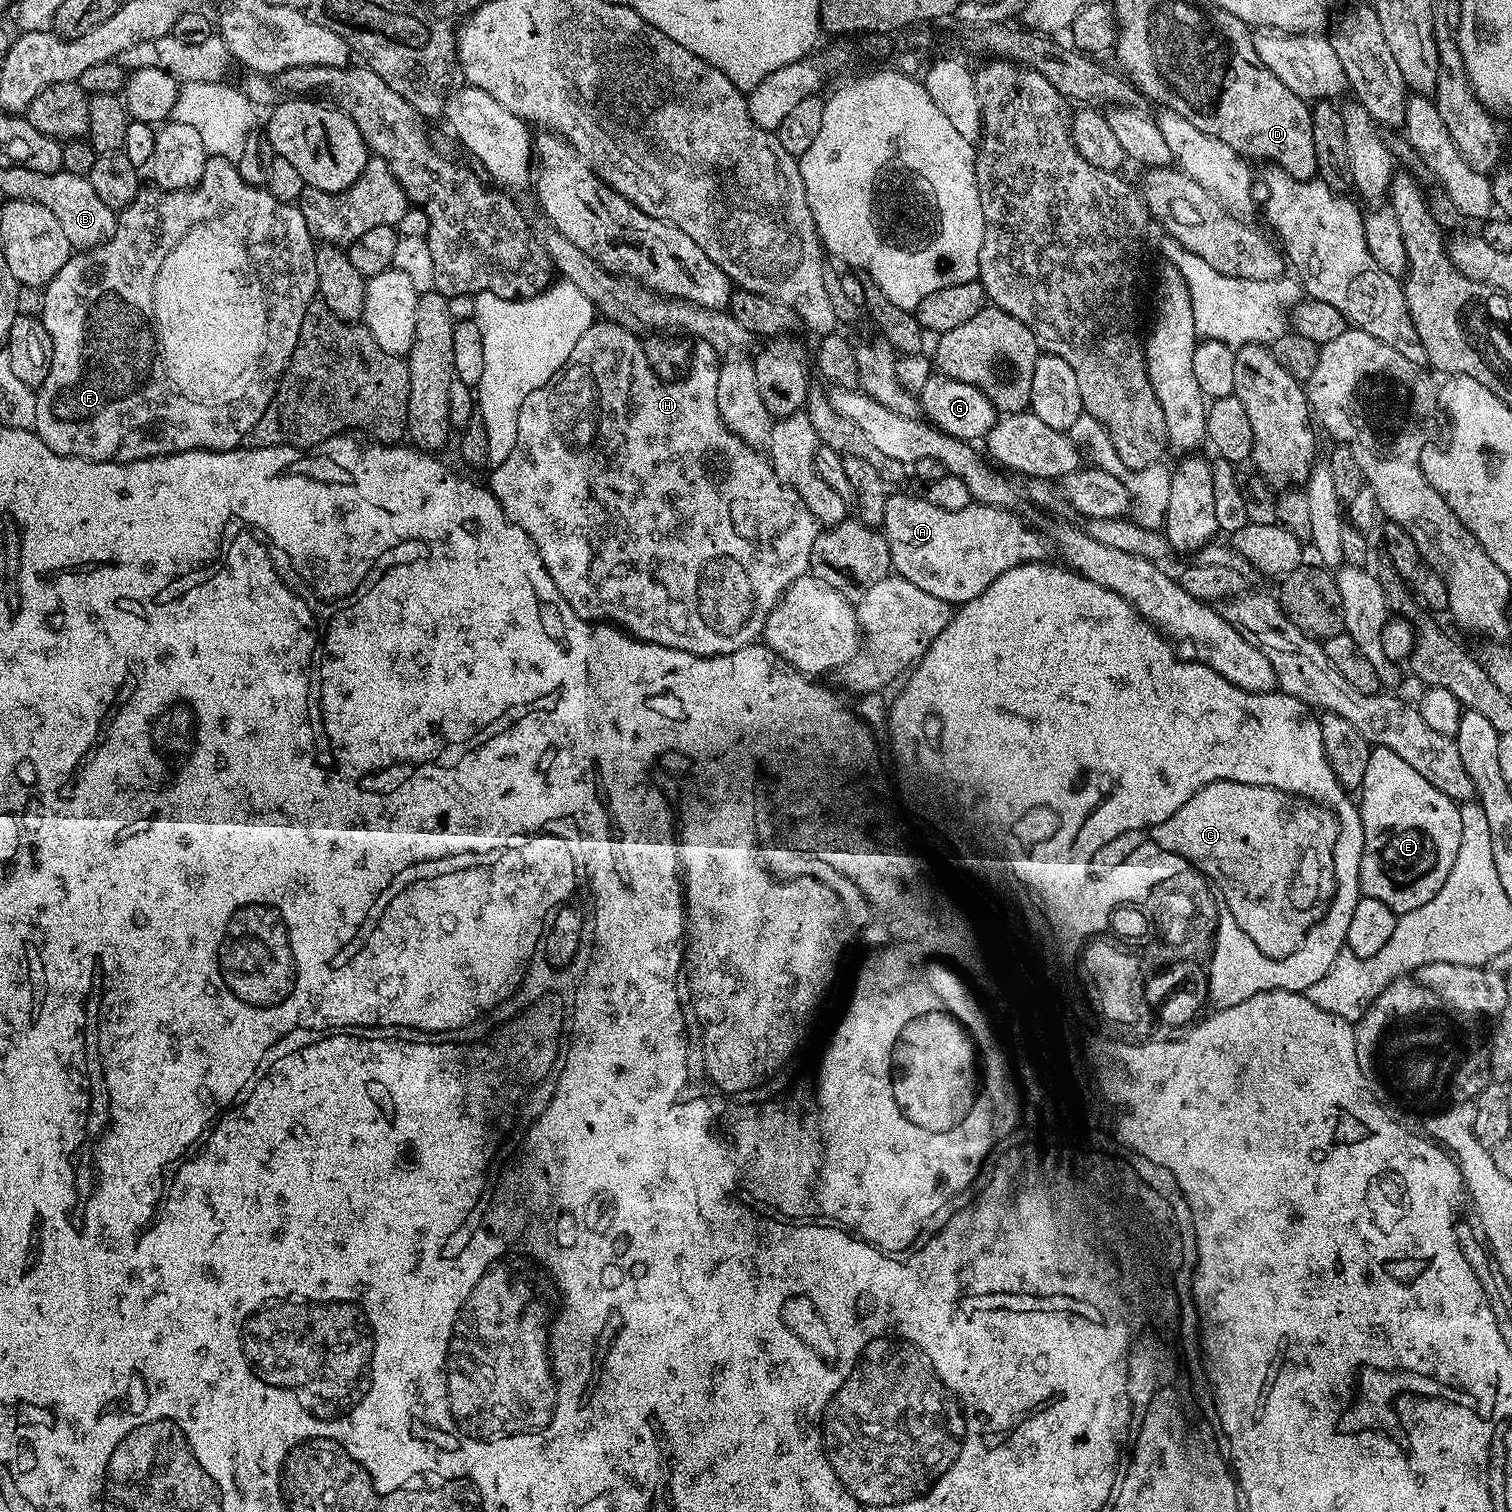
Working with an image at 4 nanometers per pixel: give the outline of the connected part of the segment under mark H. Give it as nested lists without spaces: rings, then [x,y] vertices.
[[[601,319],[599,322],[594,322],[590,326],[590,330],[586,330],[586,334],[582,334],[582,338],[578,338],[578,343],[574,345],[574,351],[571,352],[568,363],[559,372],[555,372],[550,379],[543,381],[534,390],[534,394],[526,397],[526,402],[522,402],[522,410],[518,410],[518,442],[514,442],[514,451],[510,453],[510,458],[506,458],[506,462],[502,462],[502,466],[491,469],[490,491],[496,495],[496,501],[502,506],[509,522],[517,524],[532,539],[550,578],[554,578],[554,586],[558,586],[558,594],[562,594],[562,598],[566,598],[566,602],[570,606],[570,610],[574,610],[574,614],[578,614],[584,620],[607,622],[617,628],[623,628],[635,640],[645,640],[647,644],[666,646],[674,650],[689,652],[695,656],[730,654],[734,650],[742,650],[742,646],[757,643],[763,637],[766,618],[774,610],[774,606],[782,598],[784,591],[797,578],[809,571],[818,525],[814,514],[810,514],[810,510],[806,510],[806,502],[802,502],[802,498],[798,498],[798,494],[794,494],[794,490],[790,490],[790,486],[783,484],[778,478],[778,474],[774,474],[767,455],[761,454],[746,442],[742,442],[742,438],[738,438],[726,426],[726,422],[722,422],[722,414],[718,414],[718,374],[720,369],[716,349],[711,348],[708,344],[697,343],[691,353],[688,370],[679,378],[663,380],[647,364],[641,341],[641,337],[637,336],[635,332],[628,332],[622,326],[613,324],[611,320]]]

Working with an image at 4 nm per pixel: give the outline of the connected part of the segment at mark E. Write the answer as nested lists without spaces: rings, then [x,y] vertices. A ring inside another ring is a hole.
[[[1376,746],[1373,747],[1370,754],[1370,762],[1366,762],[1366,778],[1358,790],[1358,807],[1362,818],[1362,830],[1364,831],[1364,853],[1362,854],[1362,866],[1360,867],[1361,893],[1367,899],[1377,900],[1386,906],[1390,906],[1390,910],[1397,914],[1418,910],[1418,906],[1426,906],[1426,902],[1430,902],[1430,898],[1434,898],[1434,894],[1438,894],[1438,890],[1442,890],[1446,878],[1450,878],[1450,870],[1454,870],[1454,862],[1458,858],[1458,846],[1462,846],[1460,804],[1444,794],[1442,790],[1432,786],[1426,778],[1422,778],[1422,775],[1414,770],[1414,767],[1408,765],[1406,758],[1398,758],[1398,754],[1394,754],[1394,750]]]

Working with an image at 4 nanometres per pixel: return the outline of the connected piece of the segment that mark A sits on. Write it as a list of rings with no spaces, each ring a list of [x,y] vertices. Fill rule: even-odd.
[[[900,492],[897,494],[889,495],[888,501],[886,502],[886,506],[884,507],[884,523],[882,525],[882,531],[884,534],[884,541],[888,544],[888,549],[890,550],[890,568],[893,573],[897,576],[901,576],[902,578],[906,578],[906,582],[914,582],[914,586],[918,586],[918,590],[926,590],[926,594],[934,594],[934,598],[942,598],[942,602],[946,602],[947,604],[953,606],[959,606],[965,604],[966,602],[970,602],[974,598],[978,598],[978,594],[982,594],[982,590],[986,590],[986,586],[990,586],[990,582],[994,582],[994,578],[998,578],[998,574],[1006,574],[1006,570],[1012,570],[1014,566],[1022,566],[1023,564],[1035,564],[1037,562],[1044,562],[1049,559],[1048,556],[1048,544],[1049,541],[1046,539],[1044,541],[1044,536],[1040,532],[1035,532],[1034,529],[1031,528],[1030,525],[1027,524],[1024,520],[1019,520],[1018,517],[1015,516],[1015,511],[1006,509],[1006,508],[995,508],[993,504],[977,504],[975,502],[968,504],[962,510],[942,510],[942,506],[934,506],[934,502],[930,502],[923,495],[920,496],[907,496],[906,493]]]

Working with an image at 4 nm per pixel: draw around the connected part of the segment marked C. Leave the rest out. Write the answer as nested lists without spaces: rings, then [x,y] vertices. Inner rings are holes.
[[[1219,780],[1202,786],[1202,790],[1198,790],[1198,794],[1194,794],[1185,804],[1178,806],[1178,810],[1174,810],[1174,814],[1170,814],[1170,818],[1166,818],[1166,822],[1158,822],[1154,825],[1150,829],[1150,840],[1151,843],[1162,846],[1162,850],[1170,850],[1170,854],[1178,854],[1182,858],[1186,858],[1198,871],[1205,872],[1216,884],[1226,911],[1234,914],[1234,922],[1238,922],[1238,926],[1242,926],[1242,930],[1246,930],[1250,942],[1254,942],[1267,956],[1281,960],[1283,956],[1294,954],[1298,950],[1298,946],[1302,946],[1302,942],[1308,936],[1308,931],[1315,928],[1324,919],[1326,910],[1332,904],[1332,895],[1336,892],[1335,843],[1338,842],[1339,829],[1336,816],[1329,808],[1316,804],[1312,800],[1305,800],[1303,796],[1291,796],[1289,792],[1280,792],[1277,788],[1270,786],[1239,784],[1238,782],[1225,783],[1225,781]]]

